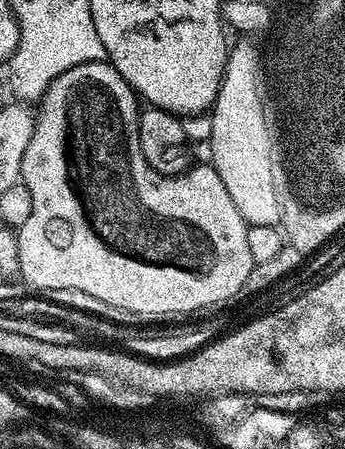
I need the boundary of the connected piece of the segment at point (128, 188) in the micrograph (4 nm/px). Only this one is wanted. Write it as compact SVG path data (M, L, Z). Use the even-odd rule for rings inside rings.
M106 60L79 64L77 68L62 73L49 84L37 106L33 140L29 140L29 148L25 148L25 156L21 160L21 182L29 190L33 212L29 220L25 220L25 224L17 230L19 274L35 289L32 291L76 290L77 293L88 294L115 310L128 310L131 314L191 314L194 310L203 310L206 306L215 306L218 302L227 302L231 297L236 297L248 280L251 270L256 267L253 256L249 256L247 221L243 219L241 212L237 212L237 204L233 204L233 196L229 196L225 184L221 184L221 176L217 176L215 167L210 164L195 164L181 174L158 174L142 155L139 143L140 113L141 106L135 91Z

